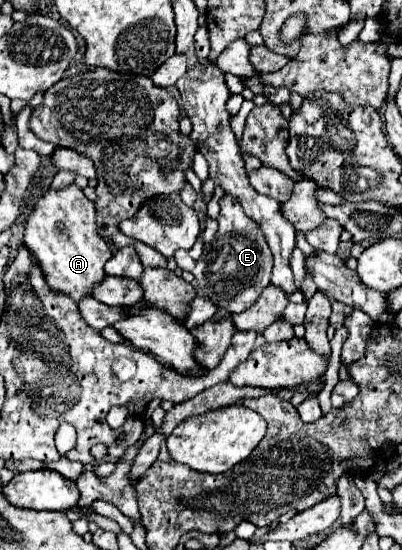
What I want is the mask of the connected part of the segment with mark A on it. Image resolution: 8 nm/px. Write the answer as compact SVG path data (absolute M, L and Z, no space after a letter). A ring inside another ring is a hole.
M75 184L61 190L49 190L37 200L35 210L27 220L25 246L37 258L49 288L75 302L93 296L93 288L105 278L103 266L113 256L111 246L97 232L93 202ZM57 224L63 224L65 230L59 230Z

